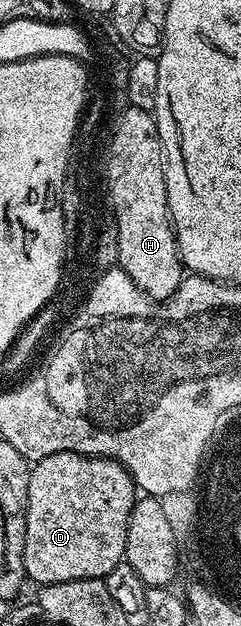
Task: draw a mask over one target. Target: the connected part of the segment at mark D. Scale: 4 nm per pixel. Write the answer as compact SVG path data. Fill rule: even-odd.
M58 452L34 461L27 495L27 533L23 555L27 580L35 586L42 586L106 578L113 566L124 563L127 527L136 499L135 479L116 460L107 460L103 456L82 456L76 452Z

